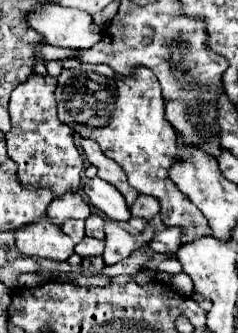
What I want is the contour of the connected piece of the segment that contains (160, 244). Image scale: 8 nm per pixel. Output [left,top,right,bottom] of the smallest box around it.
[149,228,179,252]

